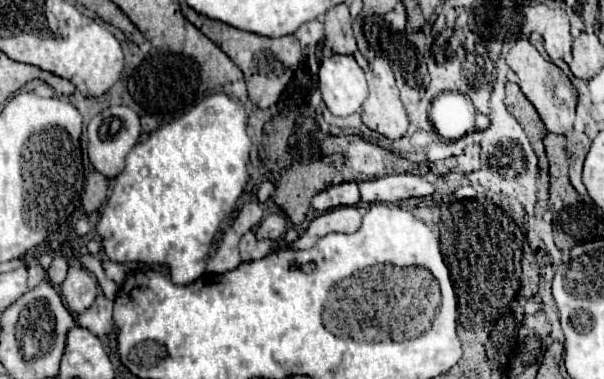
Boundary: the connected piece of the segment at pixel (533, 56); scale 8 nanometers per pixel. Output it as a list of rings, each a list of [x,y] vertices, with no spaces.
[[[520,39],[516,41],[516,45],[508,51],[506,55],[506,63],[508,67],[518,75],[518,85],[522,89],[522,93],[526,95],[526,99],[536,107],[540,119],[544,121],[546,129],[550,133],[556,133],[556,135],[564,135],[568,139],[568,157],[570,157],[570,183],[574,185],[574,189],[580,193],[580,195],[586,195],[586,187],[582,183],[582,163],[584,163],[584,157],[586,157],[586,147],[582,147],[582,143],[576,139],[574,135],[574,120],[576,113],[577,94],[574,97],[574,101],[558,101],[556,97],[556,89],[560,91],[566,91],[566,89],[572,89],[573,85],[569,78],[550,61],[546,61],[526,39]]]

